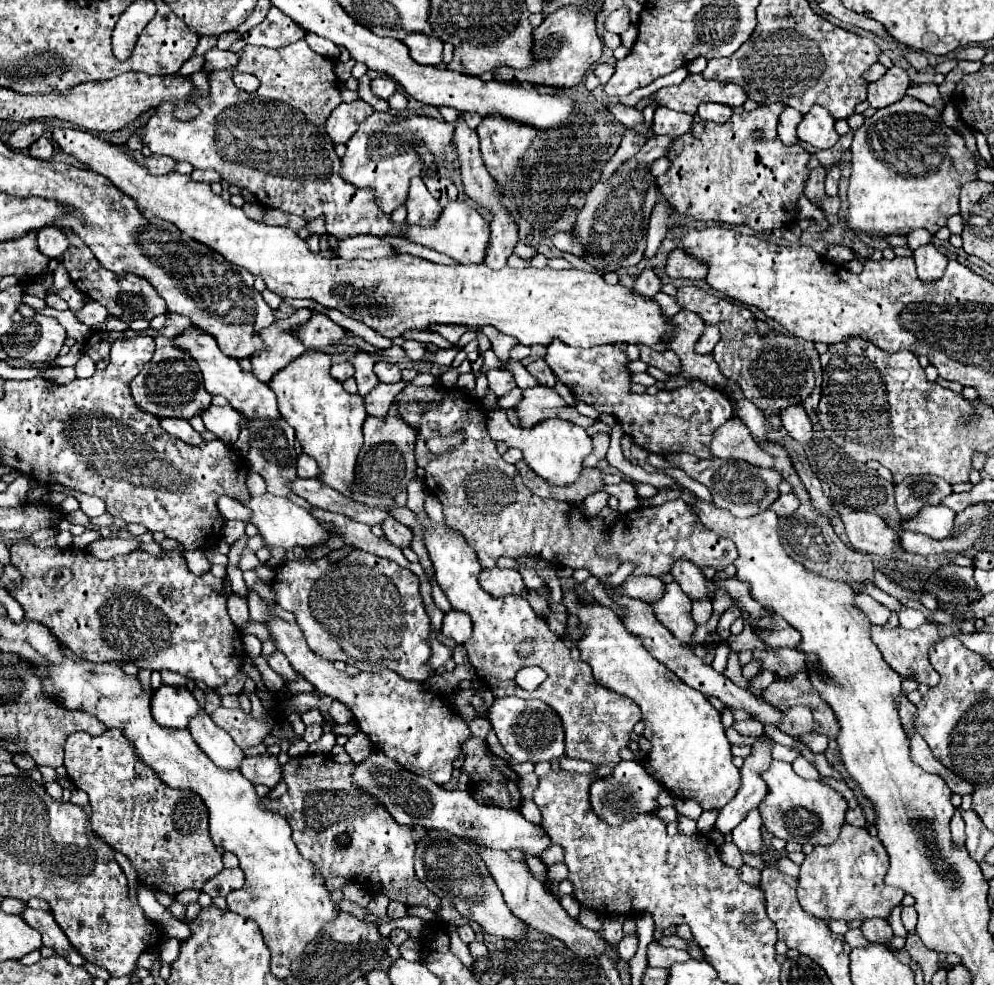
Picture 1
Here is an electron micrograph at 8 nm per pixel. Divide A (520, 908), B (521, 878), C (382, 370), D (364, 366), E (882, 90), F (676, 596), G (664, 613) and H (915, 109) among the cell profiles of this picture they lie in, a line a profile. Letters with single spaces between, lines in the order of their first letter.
A B
C
D
E
F G
H

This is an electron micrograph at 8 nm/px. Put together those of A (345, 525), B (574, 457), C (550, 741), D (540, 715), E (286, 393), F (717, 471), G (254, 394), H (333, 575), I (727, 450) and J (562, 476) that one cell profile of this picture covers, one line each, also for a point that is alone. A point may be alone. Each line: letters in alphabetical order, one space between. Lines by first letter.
A
B J
C D
E
F
G
H
I

